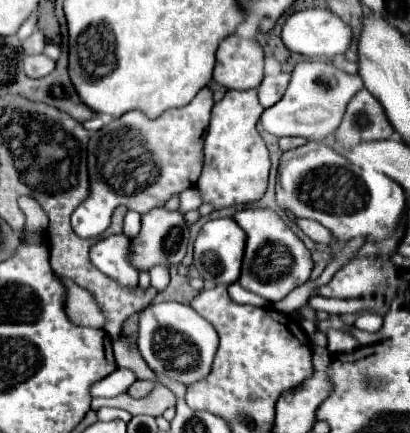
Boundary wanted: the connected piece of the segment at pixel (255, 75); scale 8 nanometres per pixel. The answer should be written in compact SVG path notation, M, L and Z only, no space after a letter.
M236 34L224 38L216 52L214 82L226 90L250 90L262 82L264 52L258 42L238 38Z

